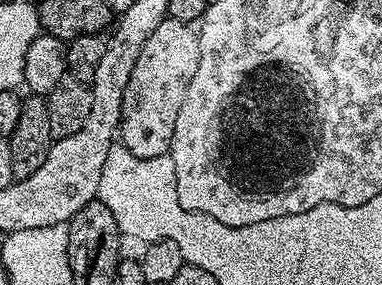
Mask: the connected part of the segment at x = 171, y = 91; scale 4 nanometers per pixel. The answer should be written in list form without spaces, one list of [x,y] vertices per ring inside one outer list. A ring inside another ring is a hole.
[[[166,19],[151,31],[149,38],[135,59],[131,79],[127,79],[127,91],[123,91],[123,111],[119,141],[139,159],[164,157],[175,131],[175,119],[179,107],[183,107],[183,95],[199,71],[198,30],[184,21]]]

